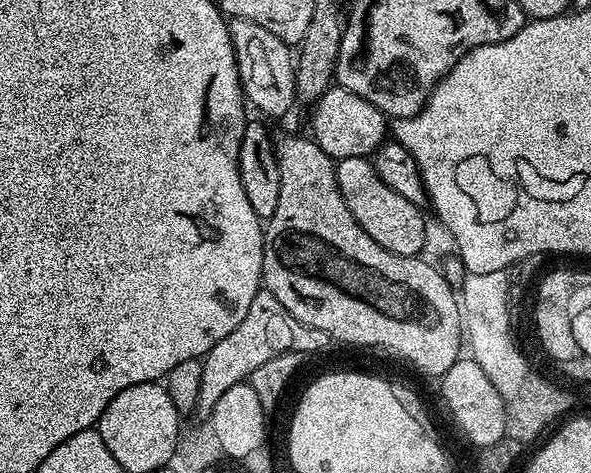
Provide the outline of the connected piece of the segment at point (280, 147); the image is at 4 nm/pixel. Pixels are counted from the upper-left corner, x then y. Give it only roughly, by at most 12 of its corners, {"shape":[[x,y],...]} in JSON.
{"shape":[[312,136],[275,148],[264,288],[334,342],[441,378],[454,286],[379,247]]}

